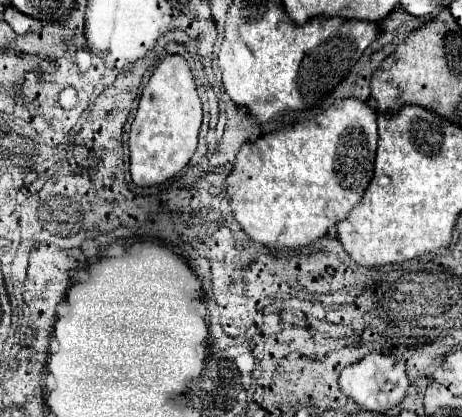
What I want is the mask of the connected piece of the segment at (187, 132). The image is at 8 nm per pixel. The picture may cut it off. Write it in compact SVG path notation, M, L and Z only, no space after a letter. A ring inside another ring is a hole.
M179 55L165 57L143 89L137 115L129 131L131 181L137 187L153 187L175 177L189 163L197 149L201 119L201 101L187 61Z

